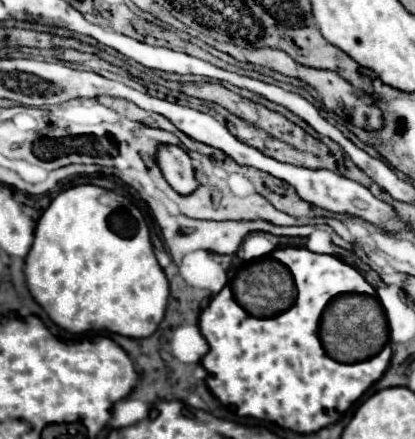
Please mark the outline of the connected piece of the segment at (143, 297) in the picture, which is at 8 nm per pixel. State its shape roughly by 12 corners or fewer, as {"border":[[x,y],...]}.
{"border":[[96,185],[38,219],[24,275],[70,333],[144,339],[168,279],[144,215]]}

